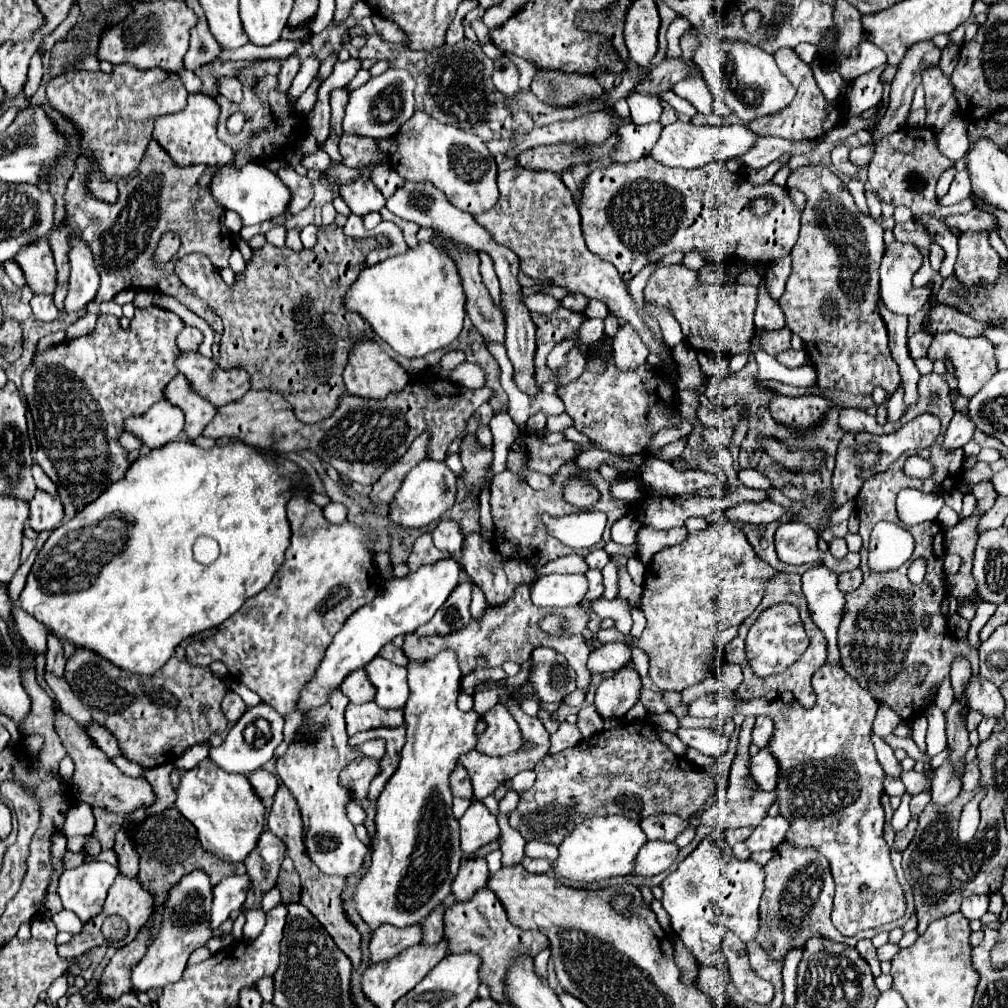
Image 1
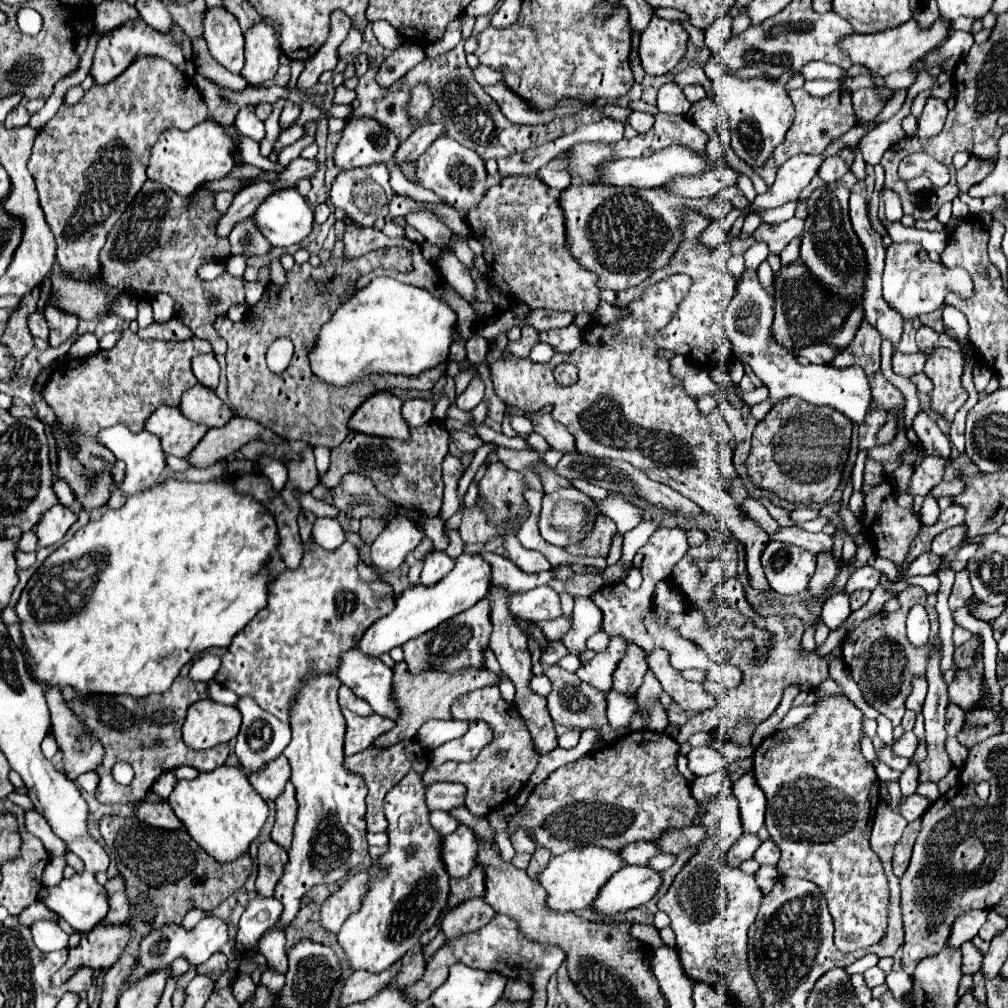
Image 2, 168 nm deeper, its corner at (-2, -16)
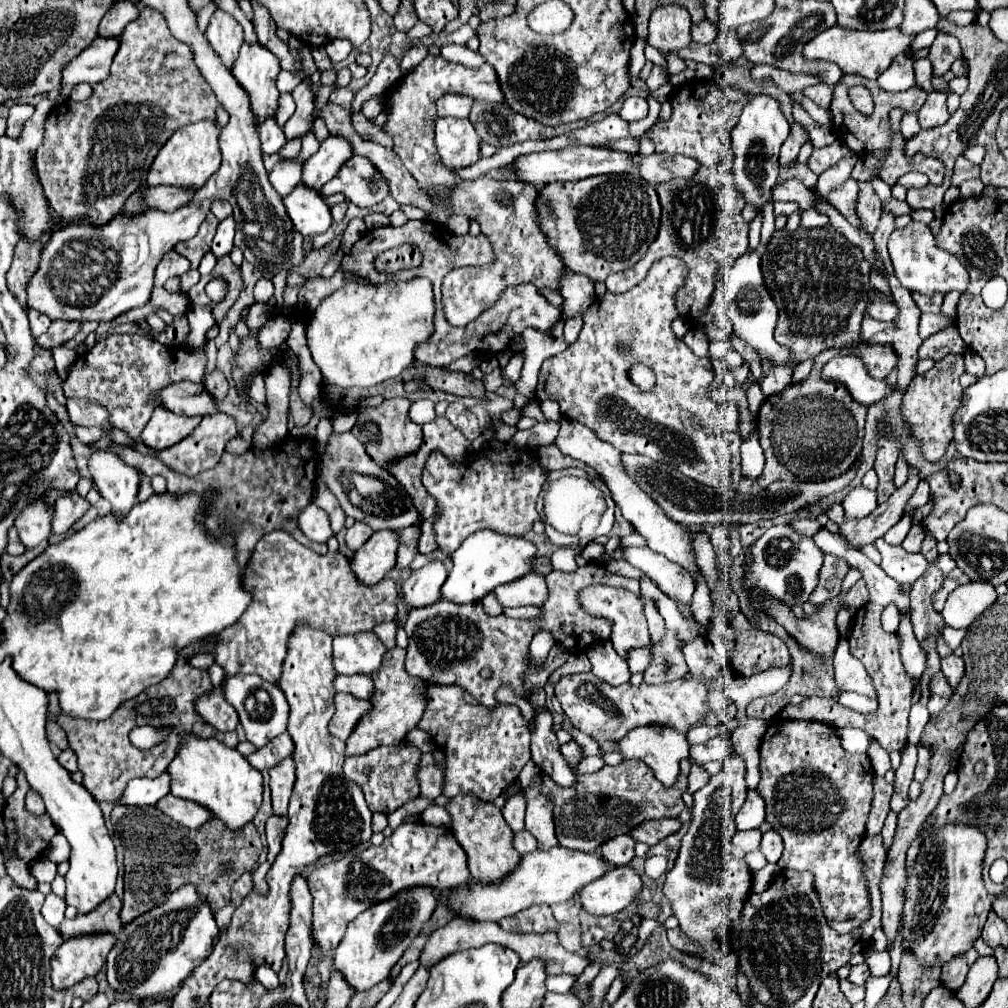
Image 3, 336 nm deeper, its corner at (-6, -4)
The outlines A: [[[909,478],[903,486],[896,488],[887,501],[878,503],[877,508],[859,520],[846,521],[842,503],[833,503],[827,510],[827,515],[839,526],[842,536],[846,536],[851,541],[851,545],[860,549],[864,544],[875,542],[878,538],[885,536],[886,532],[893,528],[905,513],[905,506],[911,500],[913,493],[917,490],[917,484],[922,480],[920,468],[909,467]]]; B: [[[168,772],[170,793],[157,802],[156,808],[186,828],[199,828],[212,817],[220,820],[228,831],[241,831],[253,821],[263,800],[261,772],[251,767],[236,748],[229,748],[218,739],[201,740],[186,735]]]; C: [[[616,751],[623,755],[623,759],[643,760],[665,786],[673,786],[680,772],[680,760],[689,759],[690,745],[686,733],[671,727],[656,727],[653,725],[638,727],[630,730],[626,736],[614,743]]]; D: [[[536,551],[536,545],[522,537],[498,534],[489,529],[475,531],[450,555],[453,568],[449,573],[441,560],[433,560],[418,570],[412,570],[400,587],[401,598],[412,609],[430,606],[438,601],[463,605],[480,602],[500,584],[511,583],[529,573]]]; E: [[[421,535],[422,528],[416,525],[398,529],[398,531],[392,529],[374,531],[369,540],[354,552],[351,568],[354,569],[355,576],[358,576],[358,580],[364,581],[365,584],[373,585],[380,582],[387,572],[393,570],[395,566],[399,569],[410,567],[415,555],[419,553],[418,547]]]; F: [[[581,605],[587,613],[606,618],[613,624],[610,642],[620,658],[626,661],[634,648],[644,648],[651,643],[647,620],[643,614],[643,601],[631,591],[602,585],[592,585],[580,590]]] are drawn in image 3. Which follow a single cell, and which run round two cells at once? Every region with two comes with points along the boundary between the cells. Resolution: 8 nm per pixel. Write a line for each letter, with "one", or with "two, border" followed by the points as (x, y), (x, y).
A: one
B: two, border (170, 793), (177, 797), (195, 801), (202, 805), (212, 816)
C: one
D: two, border (448, 573), (439, 588), (439, 600)
E: two, border (398, 531), (399, 542), (396, 549), (396, 565)
F: one

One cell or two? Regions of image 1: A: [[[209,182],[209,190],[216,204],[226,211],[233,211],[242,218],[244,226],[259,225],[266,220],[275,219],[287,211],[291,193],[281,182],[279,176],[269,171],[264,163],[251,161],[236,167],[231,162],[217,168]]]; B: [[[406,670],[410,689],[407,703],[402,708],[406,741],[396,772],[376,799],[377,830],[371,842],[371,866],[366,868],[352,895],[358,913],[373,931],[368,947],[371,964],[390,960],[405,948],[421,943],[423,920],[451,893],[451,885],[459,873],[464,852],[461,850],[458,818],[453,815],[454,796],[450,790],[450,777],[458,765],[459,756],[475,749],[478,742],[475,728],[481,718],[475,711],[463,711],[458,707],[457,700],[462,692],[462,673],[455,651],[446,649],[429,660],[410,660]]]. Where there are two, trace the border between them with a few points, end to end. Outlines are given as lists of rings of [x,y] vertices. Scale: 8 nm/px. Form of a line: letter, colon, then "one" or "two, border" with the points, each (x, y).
A: one
B: two, border (421, 923), (412, 923), (405, 927), (396, 927), (391, 924), (382, 923), (373, 931)

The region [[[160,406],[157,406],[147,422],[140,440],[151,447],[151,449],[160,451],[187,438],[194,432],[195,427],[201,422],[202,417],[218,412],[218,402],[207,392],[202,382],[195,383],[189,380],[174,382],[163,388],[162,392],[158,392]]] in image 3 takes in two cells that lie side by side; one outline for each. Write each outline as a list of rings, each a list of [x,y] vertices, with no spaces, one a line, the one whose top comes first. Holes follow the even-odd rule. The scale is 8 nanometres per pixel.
[[[174,382],[158,392],[158,397],[160,405],[176,414],[205,417],[218,412],[218,402],[207,392],[202,382]]]
[[[160,405],[155,408],[144,427],[140,440],[151,449],[157,451],[167,449],[191,435],[201,420],[201,415],[176,414]]]

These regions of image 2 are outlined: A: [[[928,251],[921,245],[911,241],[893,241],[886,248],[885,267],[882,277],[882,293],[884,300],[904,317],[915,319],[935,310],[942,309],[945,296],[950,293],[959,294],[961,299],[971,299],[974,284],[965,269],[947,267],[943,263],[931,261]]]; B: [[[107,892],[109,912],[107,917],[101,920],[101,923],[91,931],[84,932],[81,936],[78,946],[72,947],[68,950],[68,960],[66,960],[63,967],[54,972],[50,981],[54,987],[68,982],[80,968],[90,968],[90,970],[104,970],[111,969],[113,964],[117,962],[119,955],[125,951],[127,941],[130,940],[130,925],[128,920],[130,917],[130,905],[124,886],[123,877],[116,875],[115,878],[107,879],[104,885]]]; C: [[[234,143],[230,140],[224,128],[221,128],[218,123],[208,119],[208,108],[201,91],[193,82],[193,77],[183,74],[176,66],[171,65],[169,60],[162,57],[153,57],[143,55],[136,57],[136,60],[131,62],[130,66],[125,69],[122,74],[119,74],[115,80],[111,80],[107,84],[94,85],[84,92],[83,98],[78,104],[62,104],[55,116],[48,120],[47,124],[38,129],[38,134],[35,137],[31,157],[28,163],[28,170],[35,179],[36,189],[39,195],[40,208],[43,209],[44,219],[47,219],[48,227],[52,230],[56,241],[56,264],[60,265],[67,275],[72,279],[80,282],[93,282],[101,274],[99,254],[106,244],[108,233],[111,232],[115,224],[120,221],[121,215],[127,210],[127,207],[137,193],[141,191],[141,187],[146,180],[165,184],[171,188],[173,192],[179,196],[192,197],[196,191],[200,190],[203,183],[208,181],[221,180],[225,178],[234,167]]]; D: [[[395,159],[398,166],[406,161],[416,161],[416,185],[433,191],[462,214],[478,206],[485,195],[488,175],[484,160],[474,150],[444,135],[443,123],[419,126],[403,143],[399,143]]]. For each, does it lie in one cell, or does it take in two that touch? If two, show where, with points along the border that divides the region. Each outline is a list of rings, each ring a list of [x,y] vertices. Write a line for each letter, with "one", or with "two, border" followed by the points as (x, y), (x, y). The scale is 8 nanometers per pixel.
A: one
B: two, border (99, 923), (113, 924), (127, 923)
C: two, border (208, 119), (186, 130), (169, 127), (164, 131), (151, 148), (145, 170), (148, 178)
D: two, border (443, 135), (439, 135), (416, 160)

